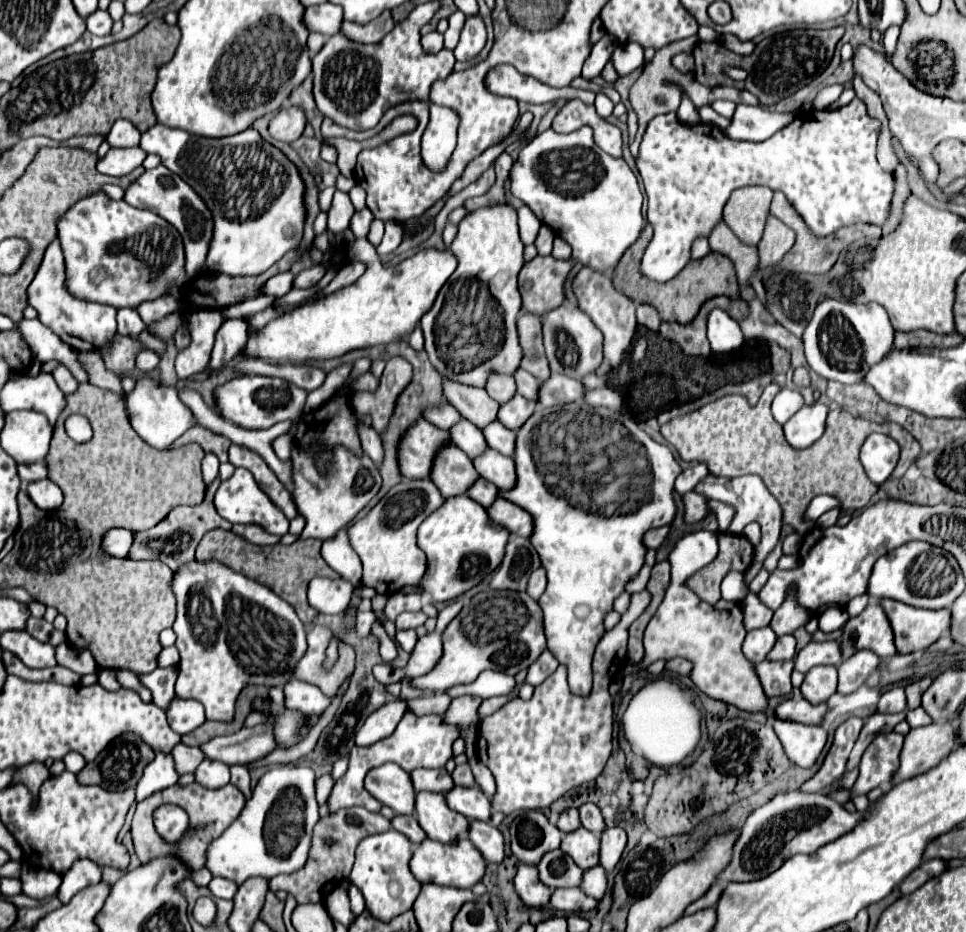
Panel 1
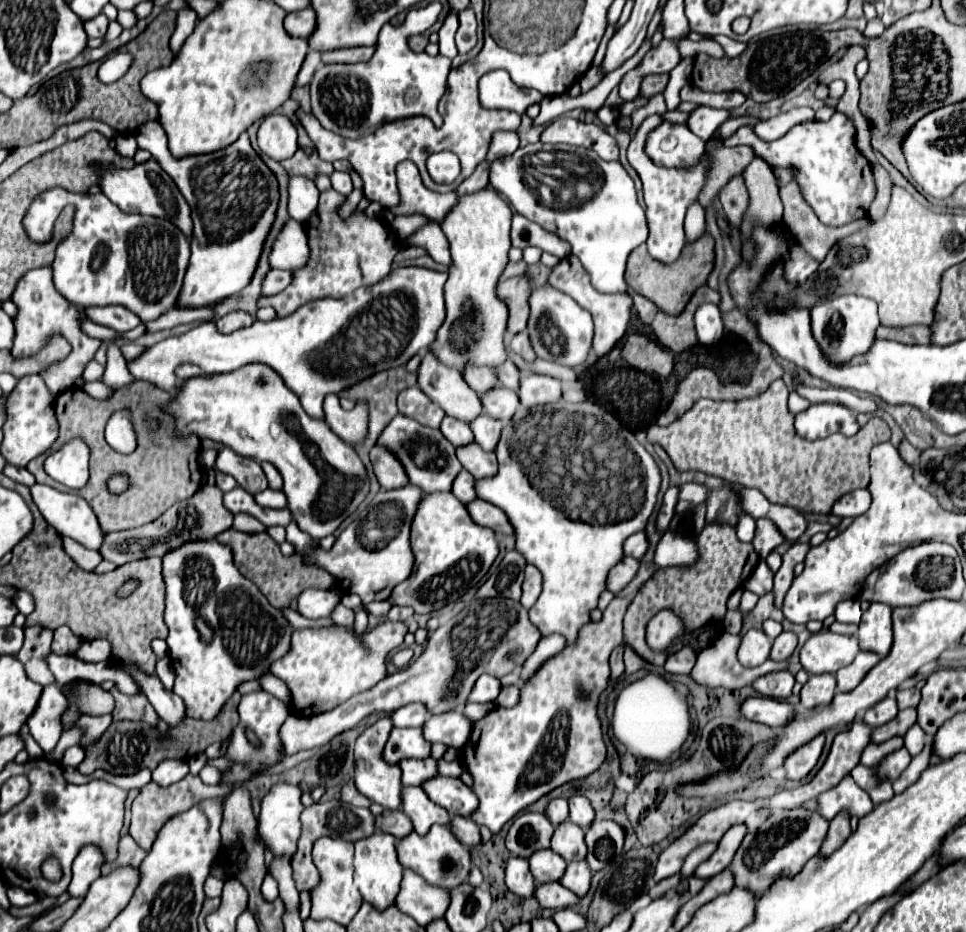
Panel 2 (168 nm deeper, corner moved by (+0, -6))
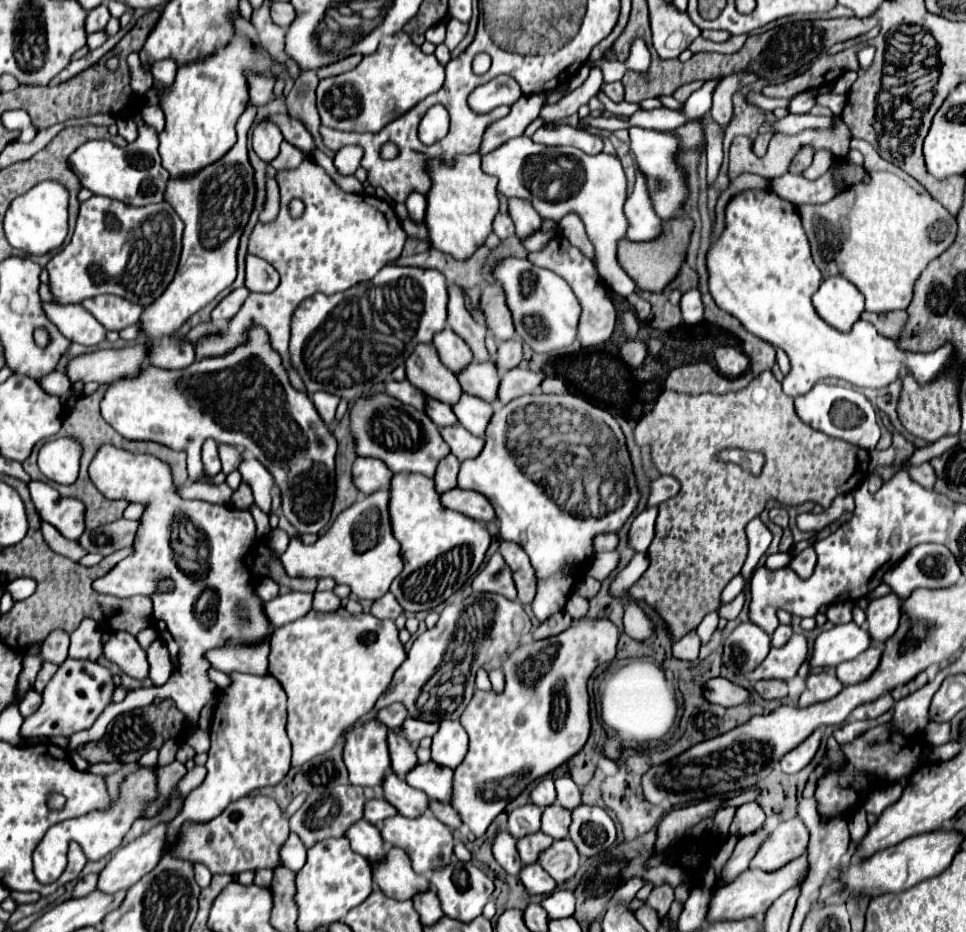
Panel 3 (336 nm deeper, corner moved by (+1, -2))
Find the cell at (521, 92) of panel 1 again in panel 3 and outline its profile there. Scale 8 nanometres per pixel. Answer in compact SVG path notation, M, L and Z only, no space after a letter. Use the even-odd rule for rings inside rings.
M499 75L485 85L479 85L469 95L469 107L475 113L489 113L499 105L511 107L521 97L521 87L509 75Z

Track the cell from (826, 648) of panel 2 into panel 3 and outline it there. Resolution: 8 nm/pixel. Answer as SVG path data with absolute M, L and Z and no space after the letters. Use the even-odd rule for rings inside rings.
M855 623L835 625L823 631L815 643L809 659L811 667L837 667L843 661L851 661L871 645L871 637L865 627Z

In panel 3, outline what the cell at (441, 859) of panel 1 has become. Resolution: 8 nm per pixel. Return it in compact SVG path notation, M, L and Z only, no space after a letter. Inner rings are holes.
M425 813L417 819L407 819L403 815L395 815L391 819L385 819L383 827L381 827L381 835L389 847L399 847L411 857L413 869L419 875L431 875L433 871L453 863L453 847L455 847L453 833L447 825L443 825L431 813Z

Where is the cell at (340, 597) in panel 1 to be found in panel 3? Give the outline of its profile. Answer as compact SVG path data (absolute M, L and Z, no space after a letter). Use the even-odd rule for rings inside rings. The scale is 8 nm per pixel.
M289 591L287 595L279 595L277 599L263 603L263 607L271 625L283 627L295 619L301 619L313 609L313 593Z

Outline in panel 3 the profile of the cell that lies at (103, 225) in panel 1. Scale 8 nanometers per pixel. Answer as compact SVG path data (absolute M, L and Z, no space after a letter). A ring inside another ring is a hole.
M93 195L81 203L73 241L45 267L51 293L61 305L111 293L147 307L163 295L175 277L181 255L181 233L183 223L177 223L169 203L127 207L117 199ZM169 217L175 221L169 221Z

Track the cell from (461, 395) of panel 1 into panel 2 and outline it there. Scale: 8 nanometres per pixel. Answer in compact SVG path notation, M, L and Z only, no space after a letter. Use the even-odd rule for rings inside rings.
M428 351L418 367L418 387L428 395L432 403L436 403L446 415L470 423L482 411L482 403L462 379L462 373L454 367L444 365L442 361Z

